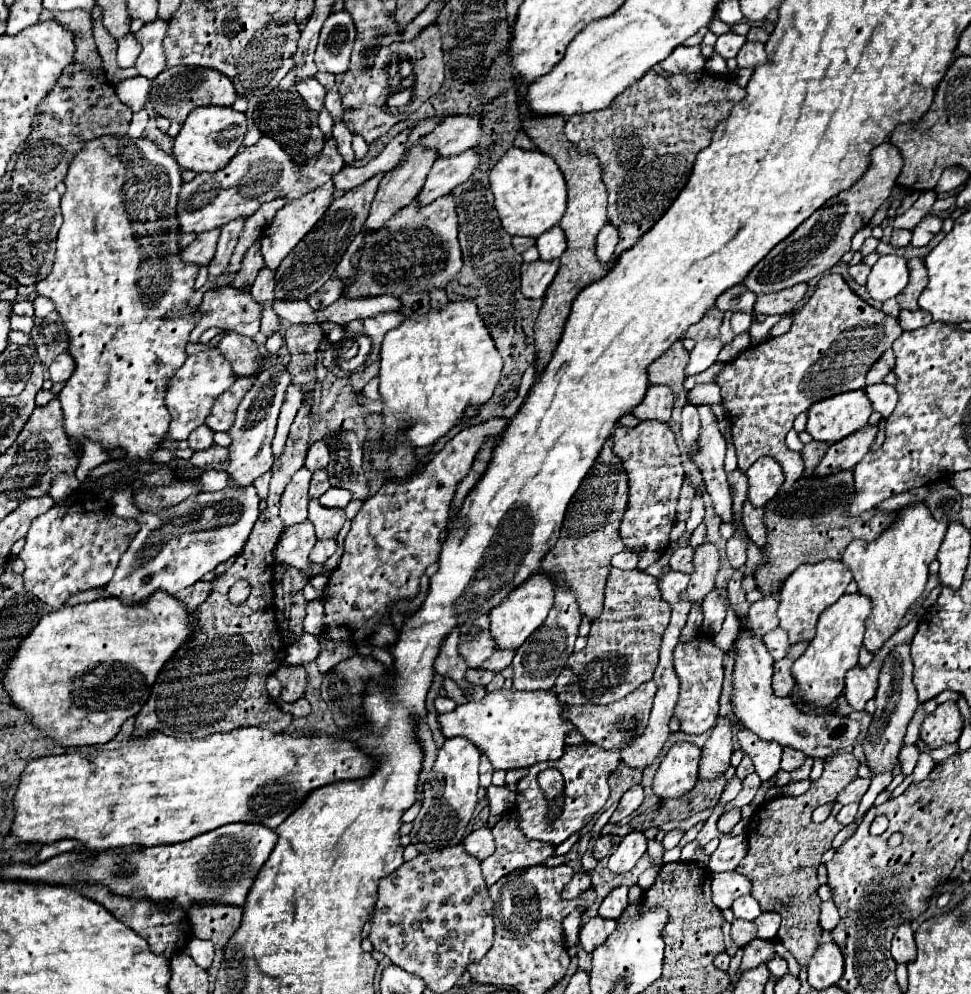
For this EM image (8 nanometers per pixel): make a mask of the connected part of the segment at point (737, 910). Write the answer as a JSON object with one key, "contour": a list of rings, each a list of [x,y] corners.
{"contour":[[[748,894],[748,896],[740,896],[738,900],[734,900],[732,912],[734,912],[736,918],[742,918],[742,920],[756,920],[762,910],[760,910],[760,904]]]}

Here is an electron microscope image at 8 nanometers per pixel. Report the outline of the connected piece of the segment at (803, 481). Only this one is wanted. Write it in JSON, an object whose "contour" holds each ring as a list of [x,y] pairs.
{"contour":[[[838,472],[834,476],[826,476],[826,478],[800,478],[796,480],[796,484],[792,484],[786,492],[778,492],[774,496],[774,500],[770,500],[770,504],[766,504],[764,508],[764,526],[768,530],[768,540],[762,546],[762,554],[766,558],[766,562],[762,566],[756,568],[754,578],[758,584],[758,590],[762,594],[770,594],[772,590],[780,588],[780,582],[784,582],[798,566],[802,564],[814,564],[814,562],[822,562],[822,560],[840,560],[840,556],[844,554],[846,546],[856,540],[874,540],[876,536],[880,536],[888,524],[892,524],[894,514],[888,512],[880,512],[880,510],[870,510],[864,512],[860,516],[848,516],[848,504],[854,498],[854,478],[852,472]]]}

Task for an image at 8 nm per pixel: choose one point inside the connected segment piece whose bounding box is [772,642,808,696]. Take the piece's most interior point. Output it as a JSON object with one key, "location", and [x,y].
{"location":[783,684]}

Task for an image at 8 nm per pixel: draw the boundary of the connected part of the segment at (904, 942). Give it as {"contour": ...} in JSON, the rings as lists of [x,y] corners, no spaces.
{"contour":[[[902,922],[900,928],[894,934],[892,940],[892,956],[898,964],[908,964],[916,956],[916,944],[914,944],[914,932],[908,922]]]}

